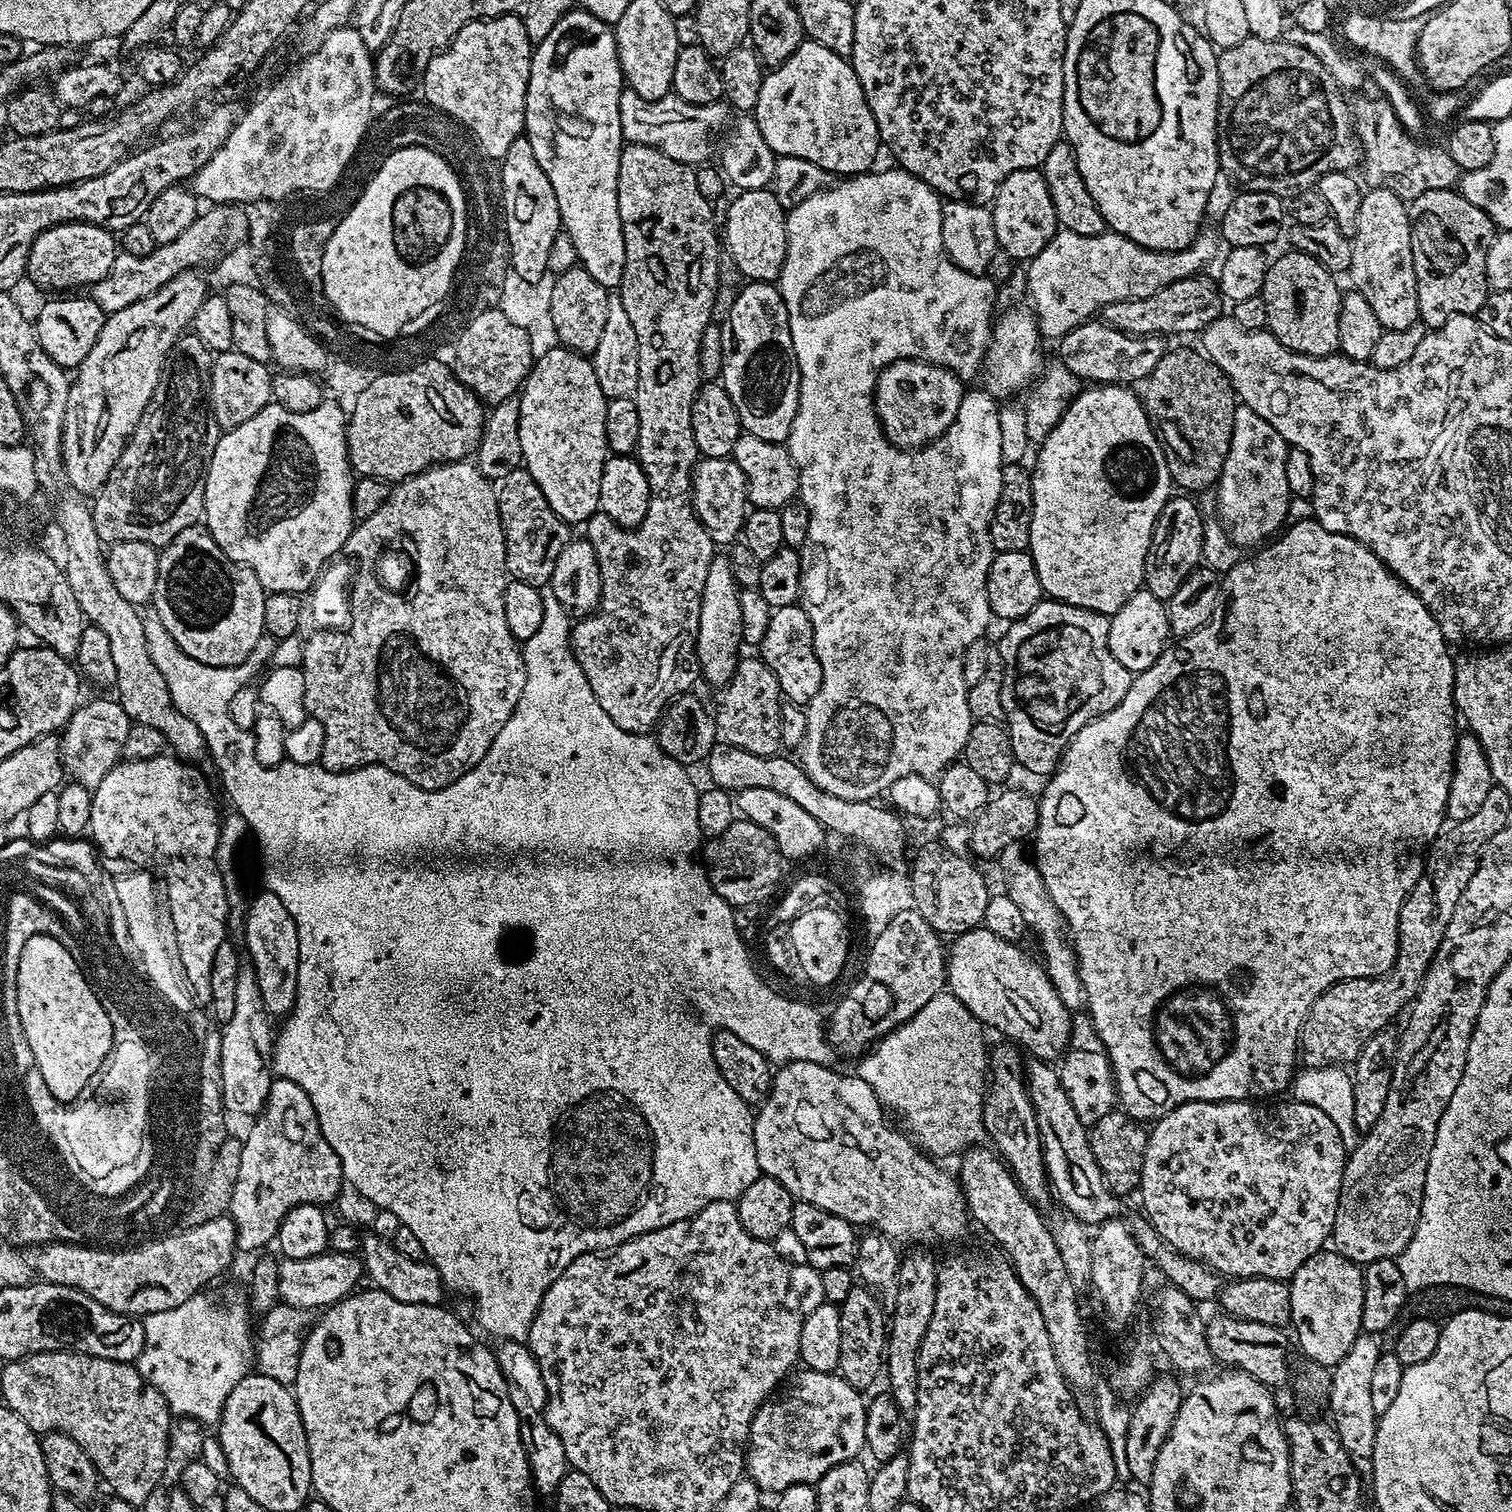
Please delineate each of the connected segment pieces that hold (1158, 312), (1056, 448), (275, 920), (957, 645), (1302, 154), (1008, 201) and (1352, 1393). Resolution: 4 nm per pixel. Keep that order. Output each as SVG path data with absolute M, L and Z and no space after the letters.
M1205 274L1187 276L1170 286L1162 286L1150 298L1138 298L1126 302L1110 302L1102 310L1103 323L1114 326L1131 336L1180 336L1183 332L1199 334L1210 322L1217 320L1225 311L1226 301L1220 295L1220 286L1215 279Z
M1101 384L1085 387L1077 400L1064 411L1062 418L1050 430L1050 434L1038 446L1040 452L1036 456L1036 468L1031 469L1034 486L1034 518L1030 518L1030 542L1028 551L1032 553L1032 561L1038 570L1040 585L1044 588L1044 596L1061 600L1064 604L1073 604L1079 608L1089 608L1092 612L1111 614L1116 612L1136 592L1141 591L1144 583L1144 563L1146 550L1150 546L1150 534L1154 530L1154 522L1162 510L1168 497L1173 495L1174 485L1164 449L1157 439L1155 429L1148 420L1141 397L1136 396L1131 387L1119 384Z
M260 890L253 900L251 897L244 918L243 943L248 944L246 956L256 971L258 990L262 990L269 1017L286 1017L292 1011L298 990L298 930L290 910L282 906L282 898L267 890Z
M891 166L885 172L876 172L877 170L869 170L861 172L854 176L841 179L839 182L833 183L827 188L823 188L818 194L810 194L810 198L806 198L806 202L798 202L798 206L787 209L786 212L786 258L784 265L780 271L780 278L778 287L782 298L786 302L786 314L790 322L790 338L794 346L794 354L796 355L796 365L800 371L800 393L798 394L798 410L794 414L794 422L792 429L786 441L786 447L790 458L794 458L796 468L800 471L800 491L798 499L800 503L806 506L806 510L810 514L810 530L808 537L804 543L804 547L799 549L800 553L800 599L798 601L800 607L806 610L806 614L810 618L810 622L814 626L814 650L818 654L818 662L822 662L822 690L818 690L818 694L814 694L814 698L809 704L806 705L806 734L804 735L804 743L802 745L802 753L804 752L804 760L802 759L802 767L808 773L809 778L824 791L826 794L832 794L834 798L846 798L847 800L871 800L875 801L876 796L883 797L887 793L888 787L893 784L898 778L903 776L926 776L929 778L939 777L940 773L944 771L949 764L953 764L961 759L964 747L966 746L967 738L971 734L973 726L973 718L970 714L970 706L968 705L968 689L969 685L962 678L962 666L964 665L964 655L975 640L981 639L985 635L984 631L988 628L988 623L993 623L994 617L990 606L988 605L988 595L986 594L986 578L990 570L990 562L994 555L992 546L992 539L990 538L990 522L994 514L994 506L998 506L998 494L1002 494L1002 470L1005 463L1002 458L1001 448L1001 426L1000 426L1000 408L998 402L993 398L989 392L983 390L965 391L962 398L961 406L958 408L957 417L954 422L946 431L932 443L927 443L924 447L915 450L905 450L903 448L896 448L884 436L884 432L880 426L880 420L876 416L875 402L873 396L876 390L876 380L880 376L880 372L884 368L890 366L896 360L922 360L926 363L936 364L938 367L948 368L950 371L955 372L964 382L970 381L972 375L979 373L982 368L982 361L984 352L988 348L988 338L992 334L992 326L994 323L994 311L992 312L992 299L996 296L997 285L989 280L987 275L977 274L975 272L963 272L962 269L954 263L944 250L944 239L942 238L942 222L944 221L944 210L942 207L942 200L938 193L933 190L929 184L922 182L914 174L910 174L905 168L899 166Z
M1250 35L1245 41L1236 46L1223 49L1216 56L1216 78L1218 81L1218 103L1216 105L1216 154L1219 167L1233 180L1240 184L1241 189L1250 192L1269 192L1281 198L1291 198L1298 192L1304 192L1307 188L1316 186L1323 175L1330 174L1331 171L1347 172L1354 169L1358 164L1358 148L1354 143L1354 124L1350 119L1350 108L1344 105L1345 93L1342 91L1336 80L1310 54L1310 50L1299 48L1296 44L1289 44L1287 39L1263 40L1257 36Z
M1040 168L1014 170L1014 174L1010 174L1002 186L998 186L990 207L999 251L1010 254L1013 261L1027 262L1034 259L1058 230L1054 202L1050 202L1050 190Z
M1361 1334L1356 1337L1354 1346L1346 1350L1346 1358L1342 1358L1331 1369L1332 1381L1327 1411L1332 1412L1331 1423L1350 1462L1354 1462L1354 1470L1360 1472L1360 1479L1365 1482L1371 1481L1374 1470L1374 1438L1378 1418L1374 1414L1370 1385L1380 1354L1381 1348L1377 1337L1372 1334Z

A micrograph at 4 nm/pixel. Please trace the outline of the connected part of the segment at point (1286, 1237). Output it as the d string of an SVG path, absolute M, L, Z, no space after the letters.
M1289 1099L1288 1104L1272 1104L1276 1102L1257 1102L1246 1100L1195 1100L1179 1104L1151 1125L1146 1146L1146 1158L1142 1162L1142 1178L1138 1189L1138 1197L1144 1203L1143 1215L1158 1230L1158 1234L1174 1250L1186 1254L1190 1258L1200 1260L1213 1268L1224 1278L1261 1276L1285 1282L1310 1259L1314 1253L1321 1251L1329 1243L1334 1226L1334 1218L1338 1210L1340 1187L1344 1177L1344 1161L1346 1151L1338 1127L1316 1106L1306 1105L1302 1101Z

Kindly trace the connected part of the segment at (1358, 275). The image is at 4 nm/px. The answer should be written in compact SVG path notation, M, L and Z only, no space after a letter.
M1379 186L1369 187L1361 198L1357 233L1352 237L1351 243L1351 287L1360 292L1366 302L1370 302L1384 330L1406 330L1406 326L1418 323L1418 286L1414 274L1412 219L1408 217L1408 204L1390 190Z

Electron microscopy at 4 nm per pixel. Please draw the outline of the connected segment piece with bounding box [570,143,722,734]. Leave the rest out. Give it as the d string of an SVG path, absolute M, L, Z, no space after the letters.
M625 143L620 149L620 165L618 166L618 218L622 226L622 238L626 246L626 262L622 270L622 282L618 295L622 306L626 310L626 318L630 318L630 326L634 326L634 334L638 337L638 386L636 387L635 401L638 406L638 442L635 455L640 461L642 470L650 482L650 506L646 510L646 518L637 528L620 528L614 521L607 518L593 518L587 521L586 538L590 546L594 546L594 554L598 560L600 571L600 602L596 611L589 616L577 619L570 628L570 641L572 655L582 666L582 674L586 674L586 682L590 690L594 690L594 698L598 698L598 706L610 714L610 718L622 730L637 734L648 734L655 729L659 719L664 714L665 708L677 696L687 693L688 688L698 680L694 669L696 663L696 635L700 625L700 603L702 590L706 586L706 574L710 570L710 562L714 555L714 545L710 534L704 529L704 523L696 516L692 508L692 470L696 466L698 453L694 442L692 429L692 407L694 398L702 383L700 367L698 366L698 342L702 338L702 330L712 318L714 298L718 291L716 283L720 280L720 260L722 256L722 240L718 235L718 220L712 217L713 205L698 190L696 181L696 168L691 164L683 164L674 158L666 158L659 148L642 146L641 144Z

